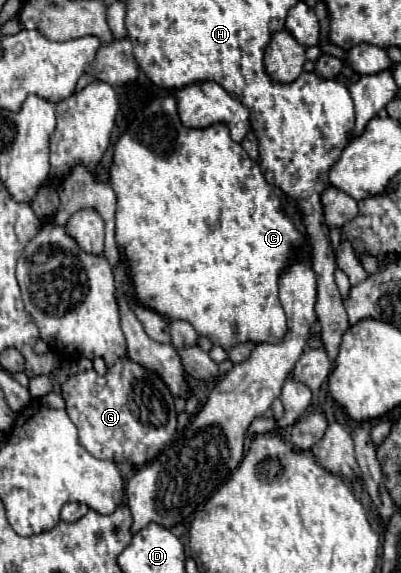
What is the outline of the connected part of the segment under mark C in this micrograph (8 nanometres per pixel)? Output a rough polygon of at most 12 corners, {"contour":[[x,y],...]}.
{"contour":[[154,99],[114,145],[138,301],[280,343],[306,245],[224,123]]}

